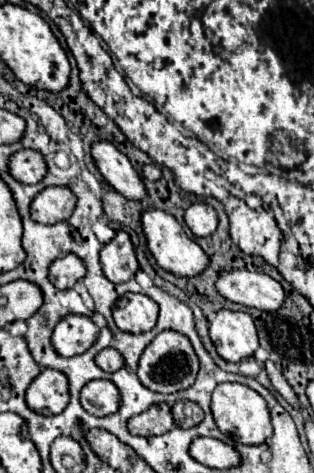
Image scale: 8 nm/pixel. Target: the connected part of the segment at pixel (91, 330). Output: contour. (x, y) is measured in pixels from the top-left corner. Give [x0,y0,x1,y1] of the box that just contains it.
[52,314,100,356]

